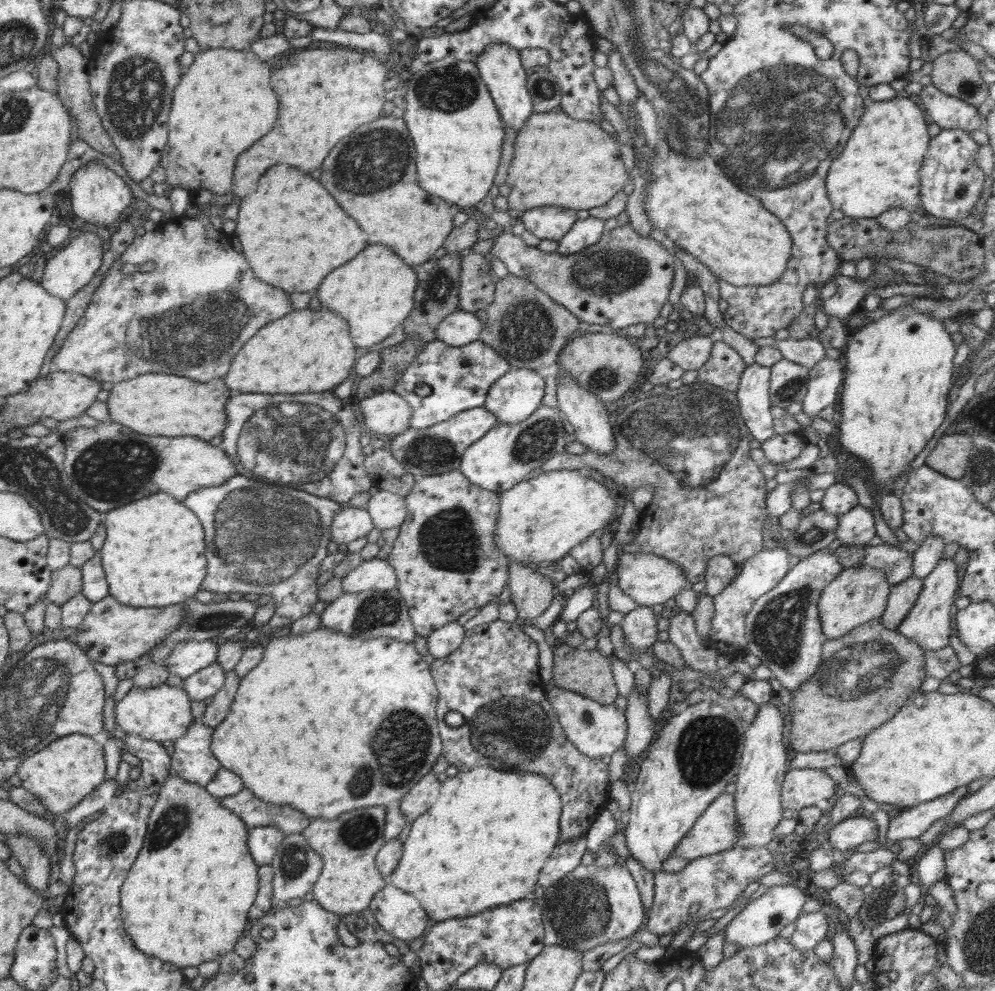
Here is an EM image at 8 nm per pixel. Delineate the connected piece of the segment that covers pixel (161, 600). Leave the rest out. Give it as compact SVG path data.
M158 492L126 504L123 508L107 511L103 521L107 535L102 549L98 552L108 583L108 594L118 602L134 608L170 607L170 605L185 603L202 589L200 586L207 572L207 560L204 558L204 530L198 517L194 516L194 512L186 508L182 501L172 495Z

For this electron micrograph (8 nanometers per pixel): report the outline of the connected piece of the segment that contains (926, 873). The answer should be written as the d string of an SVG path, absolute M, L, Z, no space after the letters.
M936 842L928 846L922 854L920 861L912 865L915 880L922 888L923 895L929 890L930 885L938 882L945 874L944 851Z

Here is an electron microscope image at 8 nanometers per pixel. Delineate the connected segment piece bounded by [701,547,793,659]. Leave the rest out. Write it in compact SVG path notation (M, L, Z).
M774 548L754 554L750 559L738 565L738 576L734 576L722 588L721 592L713 596L714 599L714 619L712 620L712 633L701 640L702 644L709 648L714 648L720 655L733 659L745 653L747 644L745 638L745 619L751 612L756 599L766 592L770 592L780 582L786 573L793 567L790 565L790 553L786 549Z

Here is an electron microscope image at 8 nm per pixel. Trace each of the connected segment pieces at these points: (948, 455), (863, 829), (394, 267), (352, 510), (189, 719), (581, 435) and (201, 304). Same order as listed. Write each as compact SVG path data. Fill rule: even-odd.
M964 434L942 435L925 464L948 478L961 480L971 457L974 441Z
M846 816L828 831L825 843L836 854L852 850L864 842L876 841L878 824L871 817Z
M372 244L342 268L332 270L318 286L322 306L338 312L350 324L350 336L364 350L386 340L414 308L418 274L386 245Z
M348 504L348 507L334 515L330 528L330 540L340 546L346 546L352 540L366 536L372 528L374 523L370 513L364 508Z
M165 683L155 688L133 687L114 707L115 721L125 734L134 733L144 739L163 743L164 740L178 740L184 736L195 721L190 709L191 698L182 687L174 687Z
M562 375L557 377L557 402L567 422L574 427L573 434L576 441L584 444L588 451L596 453L614 451L614 432L604 401L600 401L594 393L580 387L580 383L574 377Z
M197 206L198 212L194 216L173 218L153 231L146 231L144 235L134 238L134 242L118 256L105 277L102 277L102 283L94 289L91 304L86 307L84 316L56 352L58 356L54 356L54 364L58 370L112 383L132 380L146 373L184 375L194 381L208 382L228 374L234 354L256 334L258 328L290 312L290 300L286 292L282 300L282 290L264 284L254 276L246 258L230 248L228 234L214 228L208 208ZM147 262L154 264L150 272L126 275L121 270L124 263L142 265Z

